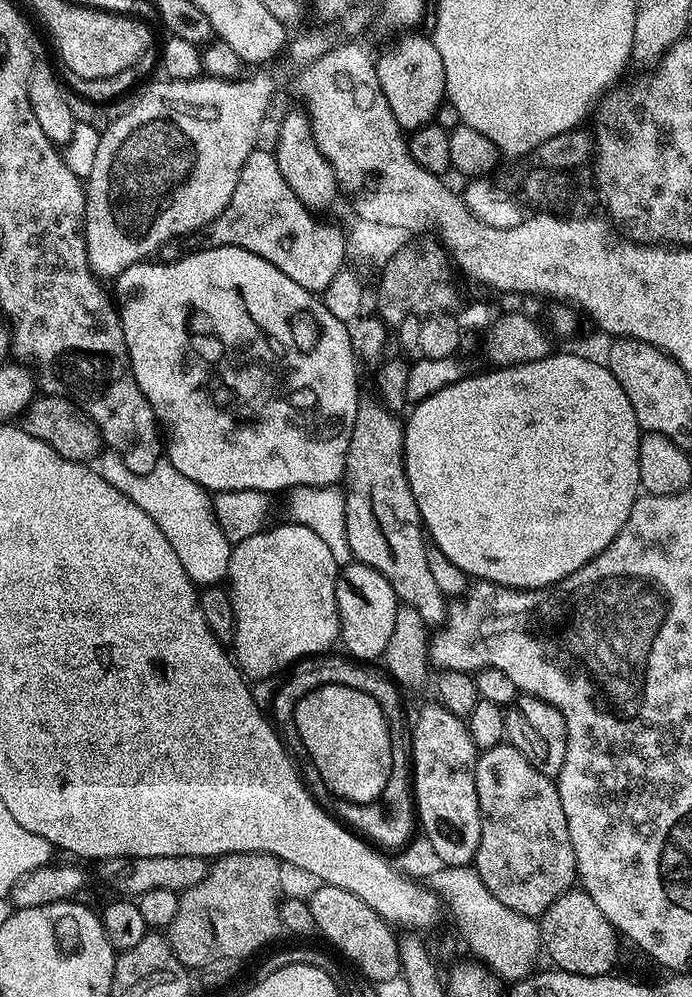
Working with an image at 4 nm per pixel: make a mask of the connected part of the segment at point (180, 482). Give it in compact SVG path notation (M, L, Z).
M113 450L101 451L100 455L91 461L90 467L103 480L110 482L110 486L114 486L114 490L122 490L122 494L126 494L126 498L130 498L130 502L134 502L134 506L142 506L142 510L146 510L146 514L150 514L150 518L154 518L158 530L162 530L162 534L166 534L166 542L170 542L170 546L174 546L174 554L178 554L178 562L182 562L182 570L186 570L186 574L191 578L193 584L216 586L227 577L233 544L227 540L227 535L219 524L213 497L208 489L198 486L198 482L190 482L190 478L186 478L186 474L178 474L178 470L174 470L174 466L167 462L159 462L148 474L136 474L126 466L126 462L119 453Z

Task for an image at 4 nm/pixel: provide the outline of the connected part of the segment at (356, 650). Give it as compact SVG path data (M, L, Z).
M353 562L345 565L339 573L336 582L336 605L340 615L339 639L344 640L344 648L349 652L349 657L360 662L372 662L372 659L383 657L386 646L390 642L390 633L394 631L394 614L397 606L396 592L390 586L390 582L378 570L370 566Z

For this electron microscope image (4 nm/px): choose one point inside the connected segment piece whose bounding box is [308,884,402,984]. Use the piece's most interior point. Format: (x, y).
(357, 931)

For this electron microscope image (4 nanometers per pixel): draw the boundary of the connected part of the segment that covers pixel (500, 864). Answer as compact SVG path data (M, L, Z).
M510 742L485 748L476 758L476 789L480 807L480 845L474 867L491 894L518 914L538 918L563 892L577 883L574 846L566 826L556 780L542 774Z

